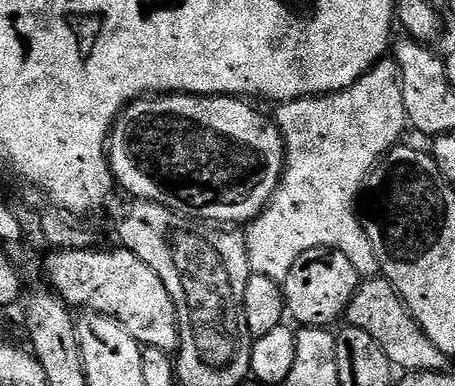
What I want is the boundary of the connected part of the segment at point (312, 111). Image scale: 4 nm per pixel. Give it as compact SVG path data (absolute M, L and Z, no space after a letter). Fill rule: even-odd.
M385 57L376 65L369 68L356 83L352 83L347 89L342 91L334 91L331 95L314 95L308 99L290 99L289 102L280 104L276 108L277 111L277 127L281 130L280 142L283 144L283 170L281 172L281 180L277 183L277 188L273 190L273 196L269 198L268 205L261 210L260 215L253 220L251 229L246 230L245 248L249 254L249 269L253 275L262 275L271 281L280 284L289 275L289 270L295 265L295 261L299 261L299 257L303 257L312 251L323 251L332 249L338 253L344 252L346 249L355 247L355 237L359 233L359 219L355 214L355 204L358 202L361 187L365 184L365 179L373 171L373 167L380 159L398 146L400 137L404 131L407 131L407 120L405 118L405 106L403 105L403 97L401 96L401 85L399 82L399 72L397 64L392 58Z

